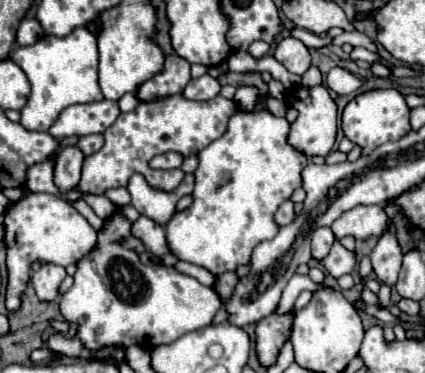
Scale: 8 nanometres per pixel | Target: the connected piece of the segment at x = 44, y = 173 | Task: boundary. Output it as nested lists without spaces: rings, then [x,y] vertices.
[[[46,160],[42,164],[34,164],[28,168],[28,182],[26,188],[32,192],[48,192],[48,194],[56,195],[65,201],[76,201],[81,198],[80,193],[71,191],[69,193],[62,193],[56,186],[54,186],[54,160]]]

